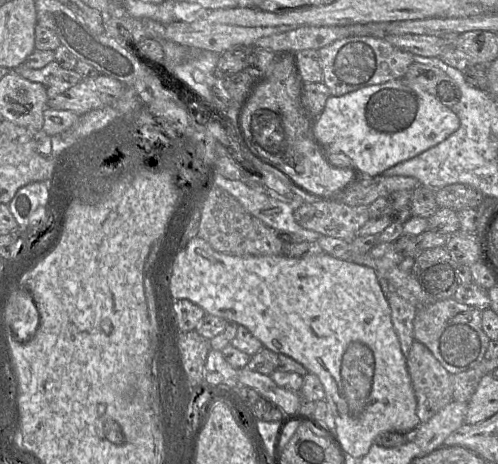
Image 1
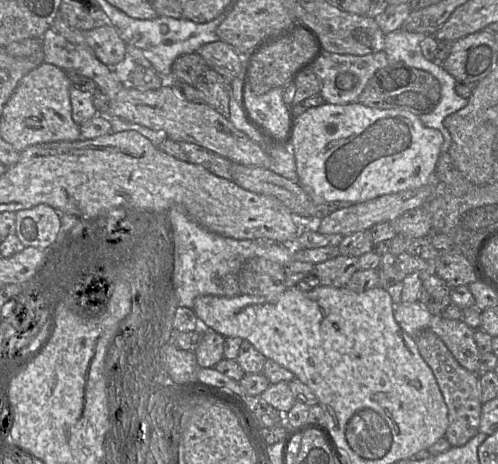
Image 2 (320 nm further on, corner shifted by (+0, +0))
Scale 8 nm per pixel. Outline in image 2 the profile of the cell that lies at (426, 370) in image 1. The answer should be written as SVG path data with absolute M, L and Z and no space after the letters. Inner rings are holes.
M429 328L413 338L421 357L431 368L448 408L448 426L444 438L452 447L463 446L479 432L482 409L479 375L462 367L443 341Z

